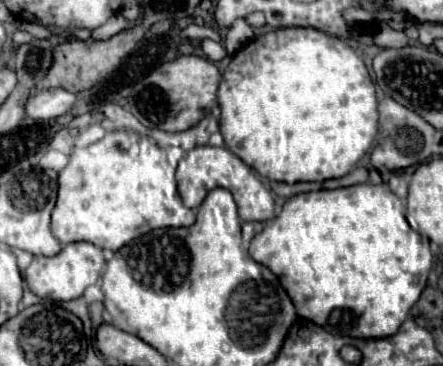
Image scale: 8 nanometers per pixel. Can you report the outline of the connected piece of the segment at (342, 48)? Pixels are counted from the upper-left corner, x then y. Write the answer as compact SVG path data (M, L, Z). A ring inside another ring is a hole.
M289 27L289 29L275 29L269 31L249 45L245 45L241 51L233 55L233 61L225 69L219 85L219 107L221 107L221 119L219 127L225 137L225 147L239 155L249 167L253 167L259 175L271 179L271 181L283 181L283 183L297 183L297 181L327 181L335 177L347 175L353 165L371 151L375 135L377 135L377 123L379 123L379 111L377 111L377 95L375 85L371 81L371 75L363 63L363 59L355 53L355 49L349 45L349 41L339 39L335 35L327 35L319 29L305 29L305 27Z

